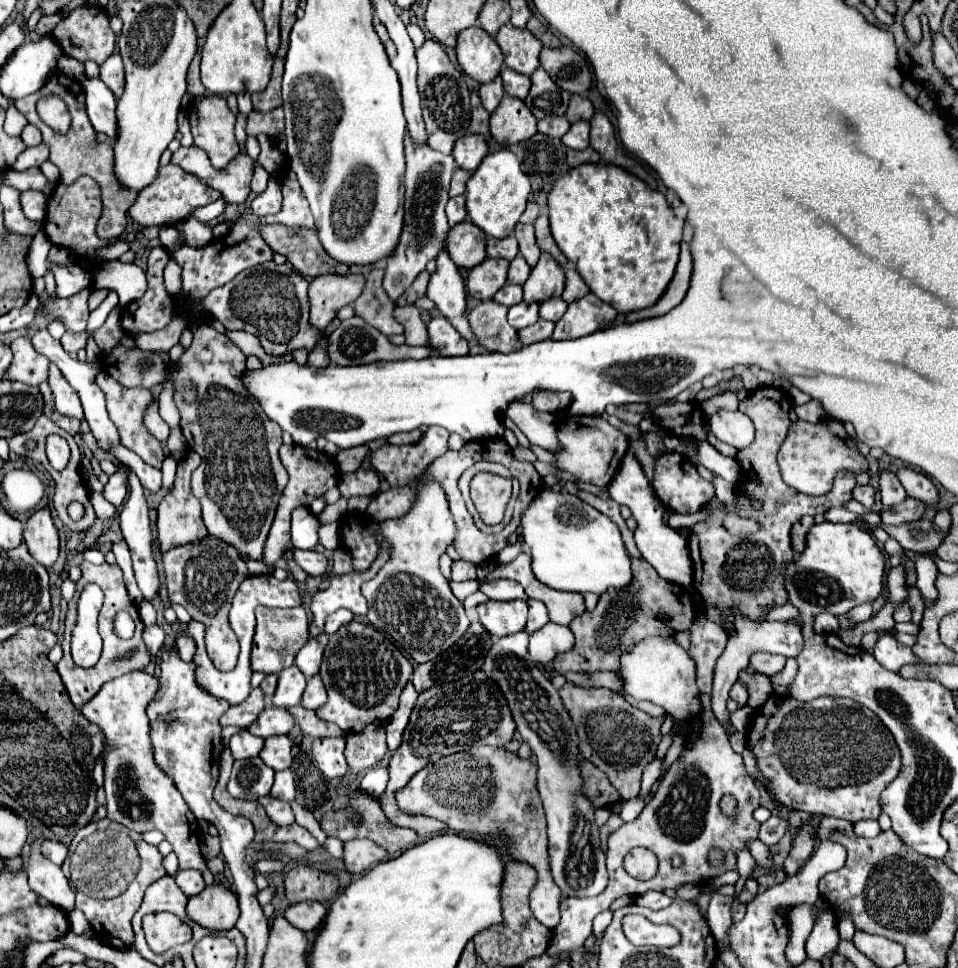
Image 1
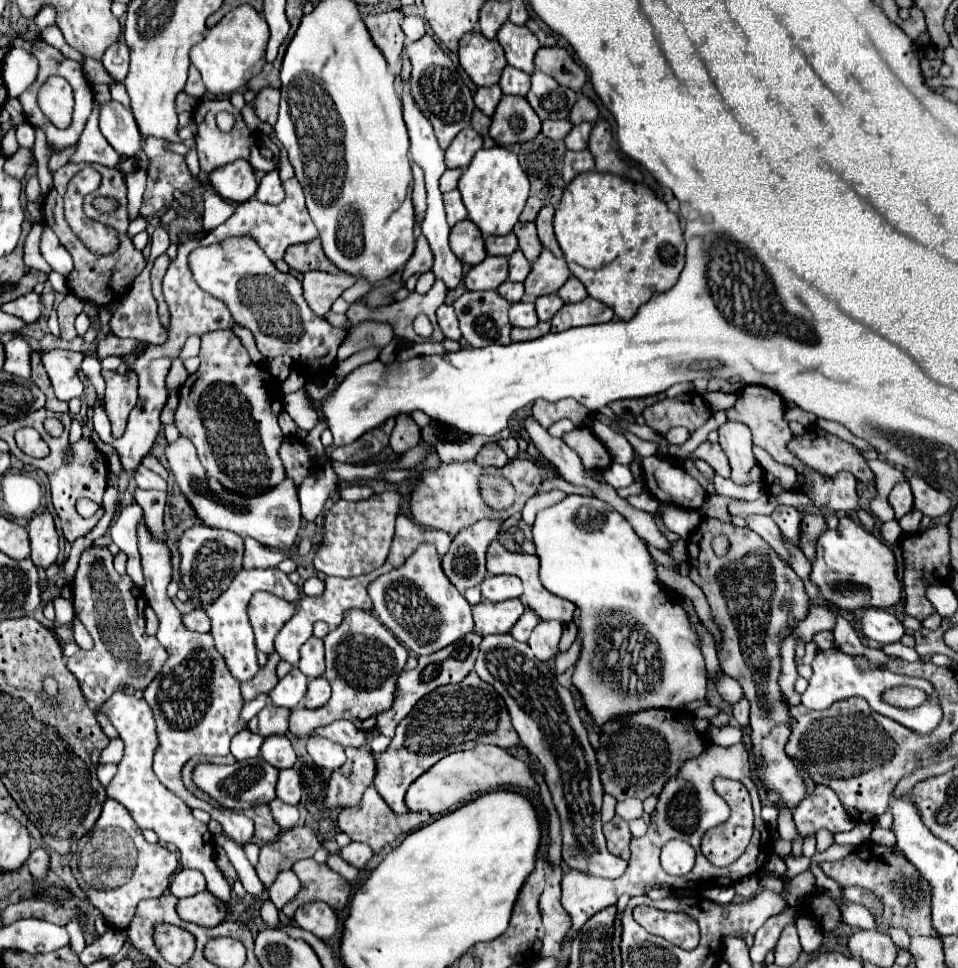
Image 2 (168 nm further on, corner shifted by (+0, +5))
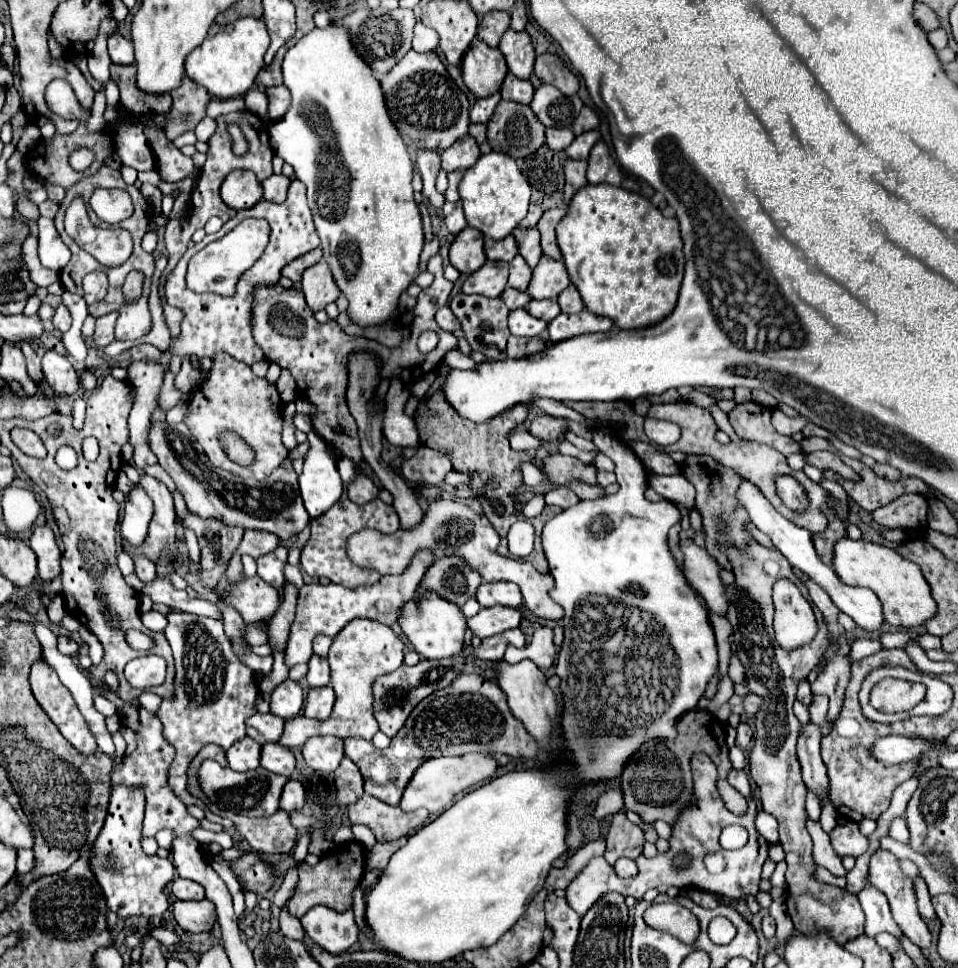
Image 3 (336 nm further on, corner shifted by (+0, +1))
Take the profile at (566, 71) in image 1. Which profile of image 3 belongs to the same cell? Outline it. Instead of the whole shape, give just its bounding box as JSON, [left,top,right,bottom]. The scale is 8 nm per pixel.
[535,54,579,96]

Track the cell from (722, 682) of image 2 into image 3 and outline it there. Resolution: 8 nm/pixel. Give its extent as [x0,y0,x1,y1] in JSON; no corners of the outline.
[729,694,763,714]

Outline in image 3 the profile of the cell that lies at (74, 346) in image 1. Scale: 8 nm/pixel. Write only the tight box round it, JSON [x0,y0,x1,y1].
[53,304,71,332]

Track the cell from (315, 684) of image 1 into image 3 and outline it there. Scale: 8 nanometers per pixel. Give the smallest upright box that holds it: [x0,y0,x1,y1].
[303,686,335,720]

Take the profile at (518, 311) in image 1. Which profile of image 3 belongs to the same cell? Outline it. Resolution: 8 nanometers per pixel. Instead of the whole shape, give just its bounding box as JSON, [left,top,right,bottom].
[509,308,547,338]

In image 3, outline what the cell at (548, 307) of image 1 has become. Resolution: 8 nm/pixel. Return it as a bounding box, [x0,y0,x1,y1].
[527,298,561,322]

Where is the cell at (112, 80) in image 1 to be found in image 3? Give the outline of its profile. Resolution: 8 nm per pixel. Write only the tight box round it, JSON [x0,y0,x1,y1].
[109,32,133,64]

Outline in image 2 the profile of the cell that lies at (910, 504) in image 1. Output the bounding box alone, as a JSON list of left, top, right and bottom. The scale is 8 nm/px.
[899,508,923,536]

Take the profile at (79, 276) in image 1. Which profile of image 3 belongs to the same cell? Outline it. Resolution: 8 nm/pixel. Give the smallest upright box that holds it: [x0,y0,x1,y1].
[39,218,71,270]

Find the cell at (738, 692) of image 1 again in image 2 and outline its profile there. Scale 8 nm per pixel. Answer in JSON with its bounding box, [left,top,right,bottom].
[733,696,749,726]

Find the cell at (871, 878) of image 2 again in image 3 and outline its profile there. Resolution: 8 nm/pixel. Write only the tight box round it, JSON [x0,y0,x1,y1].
[807,816,847,876]

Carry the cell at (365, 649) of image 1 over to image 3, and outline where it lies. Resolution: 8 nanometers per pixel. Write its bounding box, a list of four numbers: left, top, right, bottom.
[279,618,403,748]

